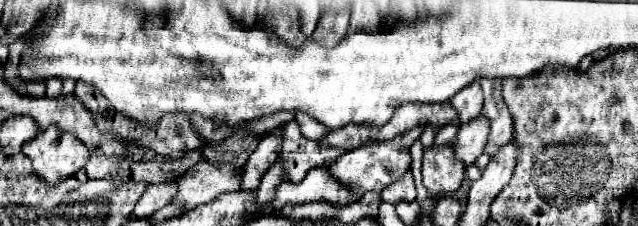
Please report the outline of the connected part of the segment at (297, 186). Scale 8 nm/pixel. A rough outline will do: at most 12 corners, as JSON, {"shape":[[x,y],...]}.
{"shape":[[314,167],[302,183],[280,183],[276,209],[326,201],[348,205],[354,199],[326,167]]}

